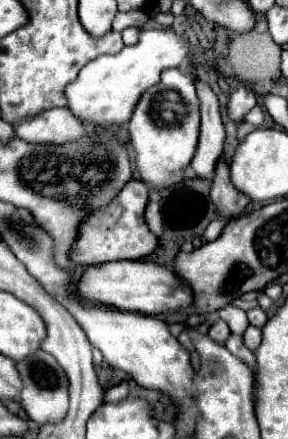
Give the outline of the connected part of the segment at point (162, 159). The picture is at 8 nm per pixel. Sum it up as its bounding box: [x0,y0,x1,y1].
[126,70,200,190]

